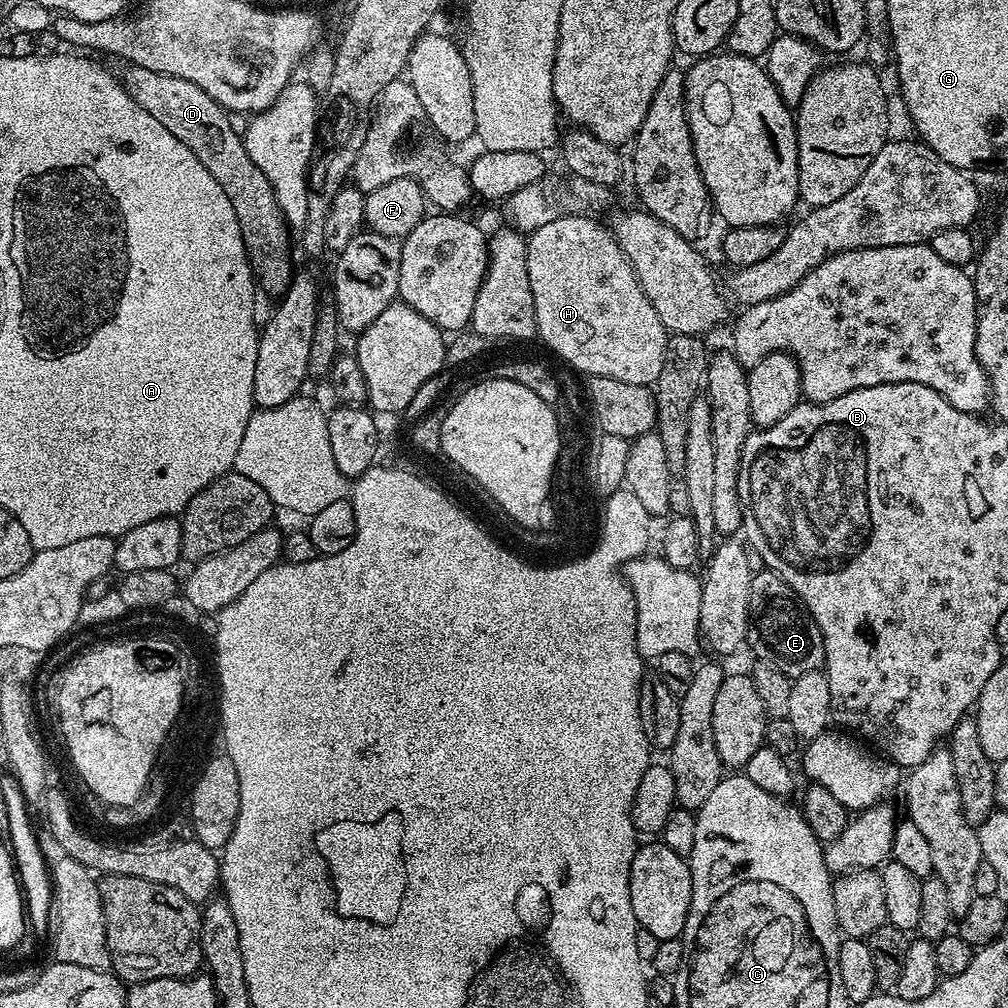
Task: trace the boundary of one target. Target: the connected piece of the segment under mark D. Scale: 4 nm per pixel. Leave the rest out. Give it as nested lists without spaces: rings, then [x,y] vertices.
[[[134,64],[122,68],[118,78],[134,102],[187,146],[230,199],[259,287],[263,291],[265,288],[273,298],[283,296],[291,287],[294,275],[292,244],[288,241],[290,227],[277,204],[271,182],[248,156],[243,137],[231,129],[228,112],[194,82]]]

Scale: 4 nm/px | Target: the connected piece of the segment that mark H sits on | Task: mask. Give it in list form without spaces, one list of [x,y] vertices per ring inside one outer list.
[[[591,215],[562,216],[547,222],[544,226],[534,230],[526,240],[528,257],[526,258],[526,270],[530,274],[530,294],[534,294],[534,314],[536,315],[536,331],[539,339],[544,339],[544,344],[556,356],[561,356],[566,363],[578,371],[584,372],[585,377],[601,376],[602,378],[618,378],[618,382],[630,382],[631,384],[655,385],[658,374],[662,374],[662,358],[666,354],[669,333],[664,324],[658,318],[654,306],[650,306],[650,298],[642,290],[630,262],[624,256],[624,251],[618,246],[616,237],[607,227],[604,228],[596,220],[591,220]]]

